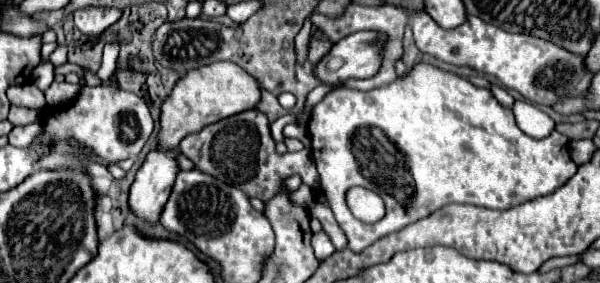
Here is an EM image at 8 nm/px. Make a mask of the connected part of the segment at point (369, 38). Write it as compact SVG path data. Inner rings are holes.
M356 32L346 36L344 40L340 40L338 44L332 46L332 50L320 60L320 64L316 66L316 76L326 82L326 84L344 84L348 78L372 78L380 66L382 66L382 50L384 50L384 42L386 36L380 32ZM332 58L342 58L344 64L338 70L328 70L328 60Z

